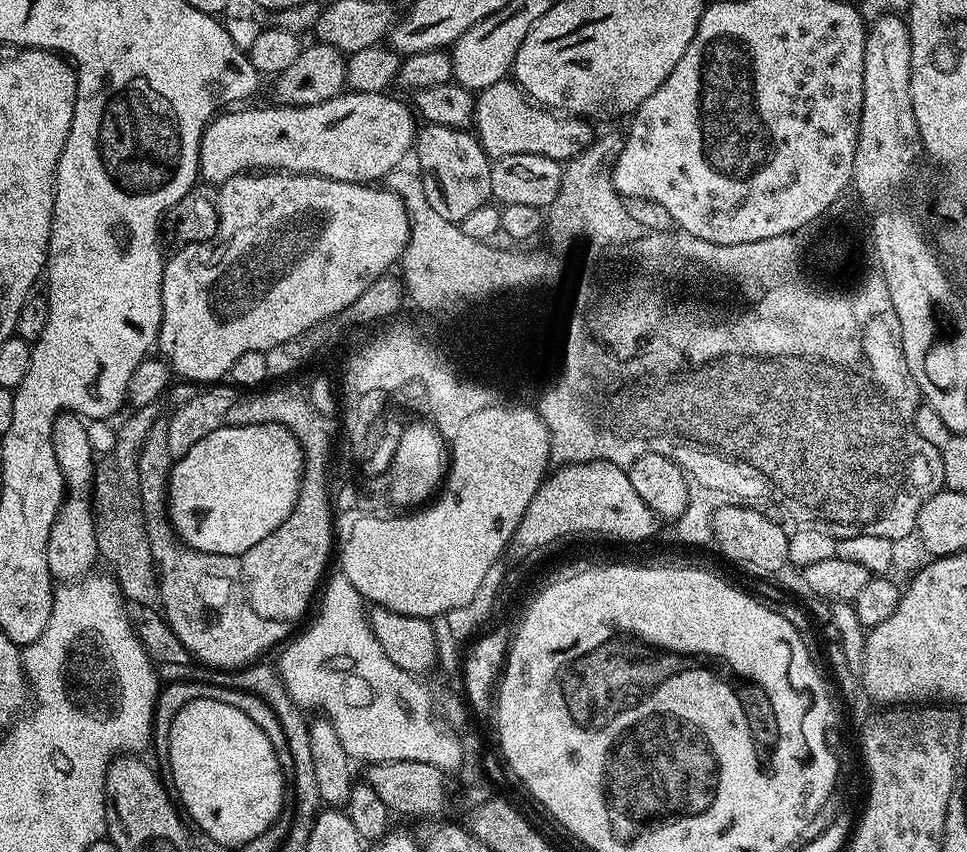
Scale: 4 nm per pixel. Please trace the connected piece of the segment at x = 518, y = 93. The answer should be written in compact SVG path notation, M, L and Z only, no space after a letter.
M511 78L479 89L475 101L474 135L492 160L506 158L506 154L542 154L546 158L567 162L594 139L594 131L587 119L567 114L559 116L529 100Z

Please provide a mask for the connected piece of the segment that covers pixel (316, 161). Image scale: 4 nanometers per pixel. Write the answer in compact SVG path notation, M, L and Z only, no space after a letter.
M345 90L340 93L339 96L335 96L334 98L330 98L326 102L318 102L317 104L311 104L310 106L298 106L297 108L293 108L291 106L275 106L276 108L248 108L252 106L240 106L235 110L224 110L219 113L215 118L208 121L204 126L204 133L202 134L202 138L200 139L200 171L198 173L199 179L201 181L209 180L213 186L219 186L221 184L225 184L227 180L230 178L234 178L235 176L239 176L245 172L251 172L253 170L283 170L285 172L301 172L302 174L310 174L311 176L325 176L326 178L330 178L331 180L341 180L342 182L346 182L347 184L366 184L369 182L380 182L392 173L395 168L401 167L405 163L404 155L411 153L413 151L414 145L416 143L416 134L418 131L418 120L414 115L413 109L409 107L407 103L404 104L400 100L395 100L394 97L388 96L392 94L385 94L384 92L354 92L351 90Z

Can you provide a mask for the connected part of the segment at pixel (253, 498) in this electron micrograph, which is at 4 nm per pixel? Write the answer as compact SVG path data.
M278 424L225 426L214 430L214 434L206 434L206 438L202 438L202 442L194 442L194 446L190 446L190 450L186 450L186 454L173 463L172 470L168 474L166 516L170 521L173 533L178 537L181 544L196 548L199 552L205 552L206 554L222 554L223 556L240 558L243 557L246 550L258 546L258 542L262 542L262 538L266 538L271 532L278 530L278 526L282 526L282 522L286 522L286 518L290 518L300 493L300 485L305 476L304 454L300 448L299 438L286 426Z

